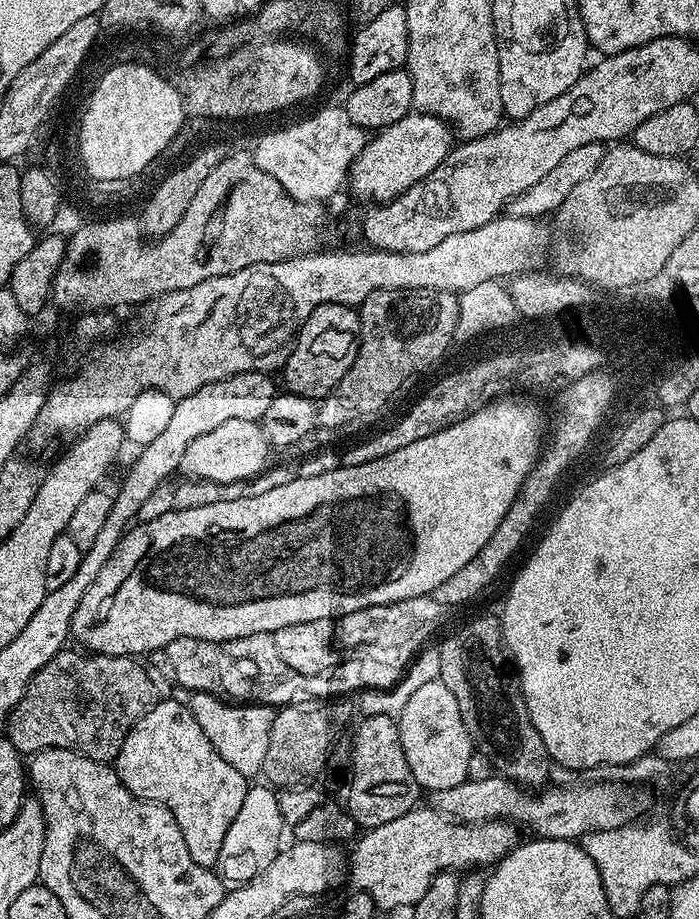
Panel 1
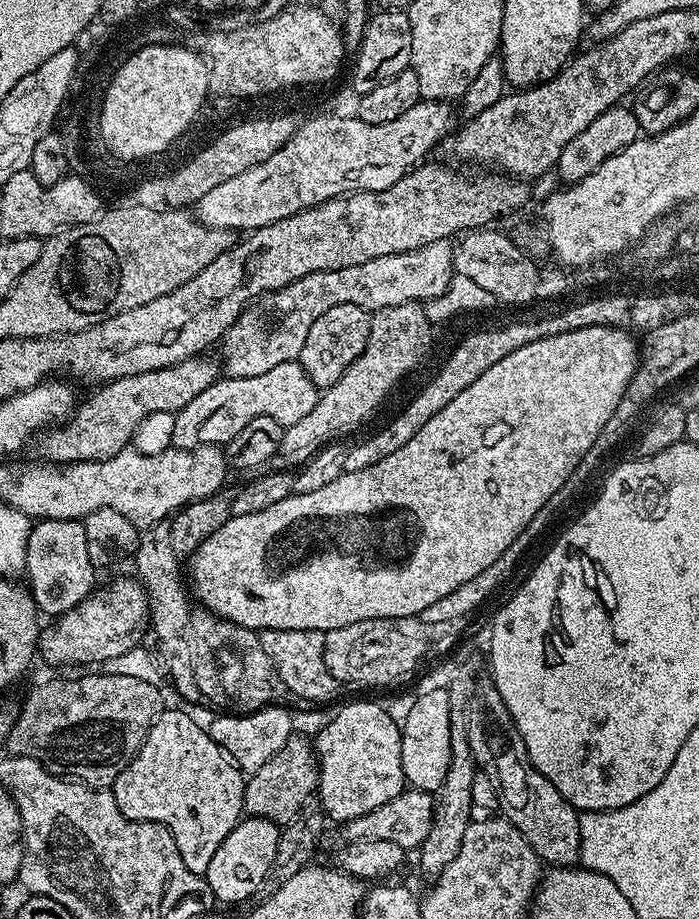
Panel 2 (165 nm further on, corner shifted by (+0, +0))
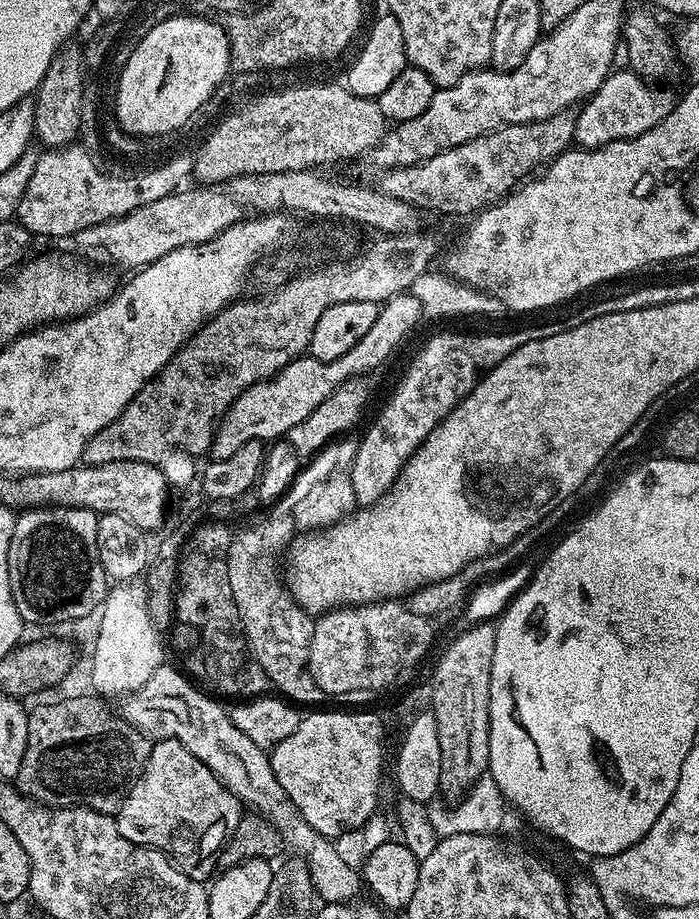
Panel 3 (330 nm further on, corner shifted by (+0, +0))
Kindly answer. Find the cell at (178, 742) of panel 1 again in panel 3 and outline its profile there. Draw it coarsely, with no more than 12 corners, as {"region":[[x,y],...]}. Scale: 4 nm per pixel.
{"region":[[158,740],[114,819],[122,838],[213,875],[242,801]]}

